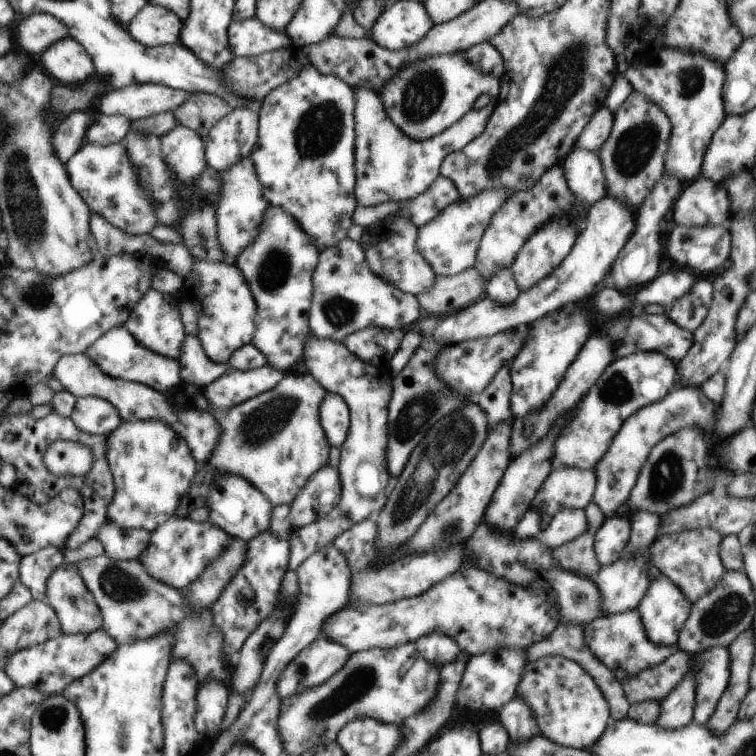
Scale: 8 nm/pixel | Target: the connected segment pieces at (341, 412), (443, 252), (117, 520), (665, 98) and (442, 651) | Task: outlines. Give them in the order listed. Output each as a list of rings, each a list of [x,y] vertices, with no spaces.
[[[327,392],[319,404],[320,424],[330,446],[339,449],[348,436],[351,421],[349,406],[340,394]]]
[[[486,189],[471,199],[461,198],[445,208],[434,220],[418,227],[418,250],[425,256],[428,264],[431,264],[437,276],[454,276],[474,268],[477,250],[490,219],[512,194],[514,192],[510,193],[505,189]]]
[[[154,419],[145,421],[122,421],[120,426],[107,437],[107,461],[113,474],[115,491],[107,508],[107,520],[121,529],[146,529],[153,531],[157,526],[174,516],[176,506],[188,492],[198,469],[188,443],[176,436],[173,428]]]
[[[670,48],[658,50],[656,61],[651,64],[631,63],[622,74],[634,91],[654,101],[670,119],[672,132],[665,154],[665,174],[673,175],[683,187],[688,186],[701,174],[712,135],[726,117],[723,105],[724,65],[706,60],[702,54]]]
[[[436,632],[430,634],[430,636],[424,636],[422,640],[418,640],[416,648],[418,648],[420,656],[424,656],[434,666],[450,664],[460,656],[460,650],[454,644],[454,640],[448,638],[448,636],[436,634]]]

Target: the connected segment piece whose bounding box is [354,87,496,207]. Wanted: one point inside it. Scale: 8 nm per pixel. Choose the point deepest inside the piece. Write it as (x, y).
(390, 167)

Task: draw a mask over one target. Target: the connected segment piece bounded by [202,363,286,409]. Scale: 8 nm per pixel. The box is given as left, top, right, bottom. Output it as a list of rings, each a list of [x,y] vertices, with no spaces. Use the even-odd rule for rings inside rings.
[[[268,363],[249,371],[235,371],[229,367],[224,375],[204,388],[202,394],[207,396],[213,407],[229,409],[272,390],[285,376],[286,373]]]

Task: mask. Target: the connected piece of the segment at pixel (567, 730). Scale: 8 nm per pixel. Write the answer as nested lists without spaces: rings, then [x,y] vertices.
[[[545,656],[525,666],[515,694],[527,702],[542,736],[565,747],[587,749],[604,734],[611,718],[609,704],[581,664],[563,656]]]

